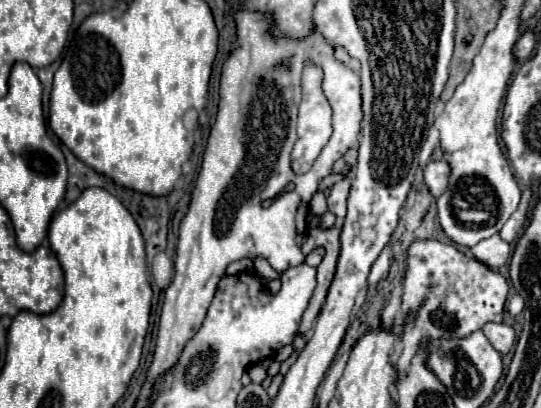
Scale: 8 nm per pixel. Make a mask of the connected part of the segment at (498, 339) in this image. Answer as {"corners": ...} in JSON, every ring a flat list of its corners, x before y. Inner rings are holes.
{"corners":[[488,322,488,326,484,326,482,330,486,334,486,338,490,340,490,344,500,352,500,354,508,354,512,344,514,344,514,328,508,326,508,324,494,324,494,322]]}

